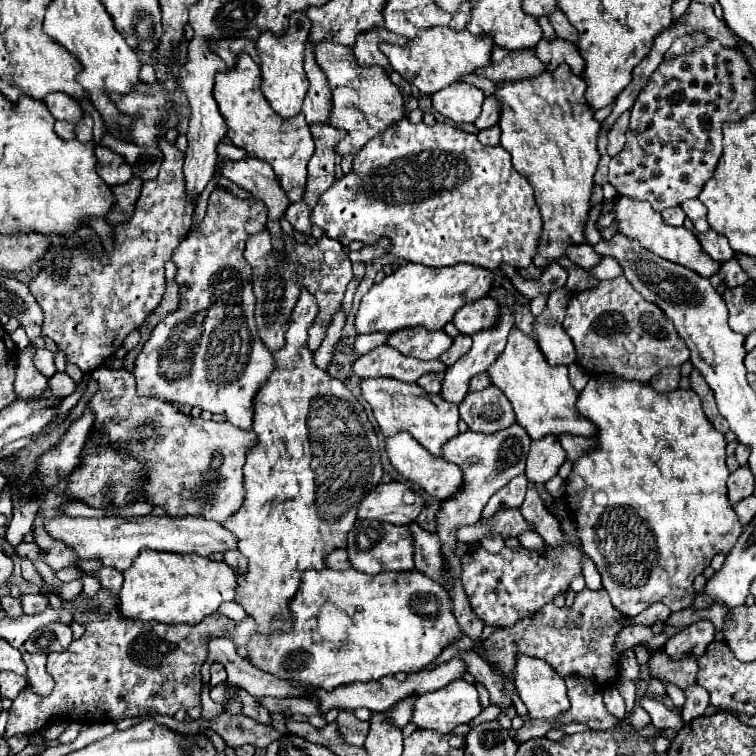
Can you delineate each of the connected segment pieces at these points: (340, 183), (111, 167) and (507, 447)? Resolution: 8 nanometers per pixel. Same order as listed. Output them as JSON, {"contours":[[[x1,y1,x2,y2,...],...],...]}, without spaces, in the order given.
{"contours":[[[408,119,374,137,354,157,352,173,334,181,320,197,310,219,344,247,350,241,374,245,386,237,392,243,388,253,412,263,428,267,472,263,492,271,502,265,526,269,536,255,542,233,542,215,534,203,534,191,512,167,510,153,502,145,482,145,474,133,464,133,448,123,428,127,424,123,412,125]],[[96,147,96,157,98,157,98,167,96,167,98,175,110,187,128,183,134,177,132,167,126,163,126,159,120,153,114,153,108,147]],[[514,423,504,431,496,431,492,435,484,435,484,433,474,433,474,431,466,431,456,435,452,441,448,441,448,445,444,445,444,459,450,463,456,463,462,471,464,471,464,487,462,491,440,503,438,509,438,537,442,541,442,553,446,559,446,571,442,575,442,585,448,587,450,583,454,583,454,579,460,579,460,557,454,551,456,545,456,527,460,525,474,525,480,521,480,513,484,509,484,505,488,503,488,499,502,489,504,485,508,485,514,477,524,473,524,463,528,457,528,447,530,447,530,437,528,433,524,433,524,429]]]}

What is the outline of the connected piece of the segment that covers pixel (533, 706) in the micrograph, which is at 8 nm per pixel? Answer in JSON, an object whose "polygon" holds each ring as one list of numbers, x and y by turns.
{"polygon":[[520,655,514,685,534,719,556,719,570,709,564,679,546,661]]}

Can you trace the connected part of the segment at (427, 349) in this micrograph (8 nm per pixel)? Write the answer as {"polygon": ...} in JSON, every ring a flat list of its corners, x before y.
{"polygon":[[424,327,416,329,400,329,388,337,388,345,396,347,400,353,416,359,438,359,442,353,452,347,452,337,448,337,442,329,428,331]]}

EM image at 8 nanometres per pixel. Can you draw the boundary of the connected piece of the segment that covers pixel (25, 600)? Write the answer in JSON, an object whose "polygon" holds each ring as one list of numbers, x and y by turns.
{"polygon":[[36,593,36,595,22,595,22,609,24,609,26,615,42,613,46,607,48,607,48,599,42,597,40,593]]}

